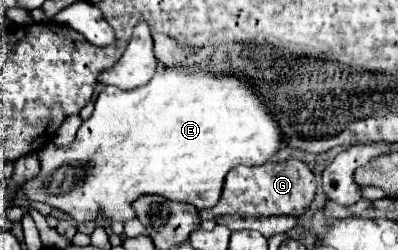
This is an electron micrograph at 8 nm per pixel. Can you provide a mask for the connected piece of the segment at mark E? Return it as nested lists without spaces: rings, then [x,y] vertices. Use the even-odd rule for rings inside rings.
[[[198,64],[160,66],[154,78],[142,88],[120,90],[106,86],[96,98],[94,114],[78,128],[76,140],[68,148],[48,144],[38,152],[42,162],[40,174],[24,182],[22,188],[28,198],[68,212],[76,222],[94,220],[98,212],[102,212],[104,218],[128,222],[134,218],[132,202],[142,194],[160,194],[206,210],[220,200],[224,178],[234,166],[260,166],[274,158],[284,146],[282,128],[266,96],[246,76],[222,74]]]

